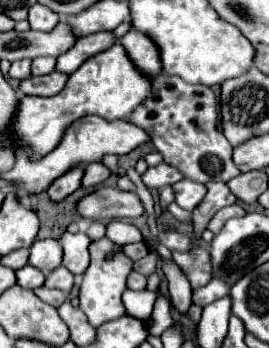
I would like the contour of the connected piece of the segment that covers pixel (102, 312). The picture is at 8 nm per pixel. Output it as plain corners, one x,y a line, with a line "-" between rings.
107,236
95,240
89,244
89,254
91,254
91,262
83,274
83,280
81,280
81,288
79,288
79,308
87,314
89,322
97,328
109,320
115,320
115,318
121,318
127,310
123,306
123,292
127,290
127,276
131,274
131,266
133,266
133,260
129,262
129,258
123,254
123,246
111,242

